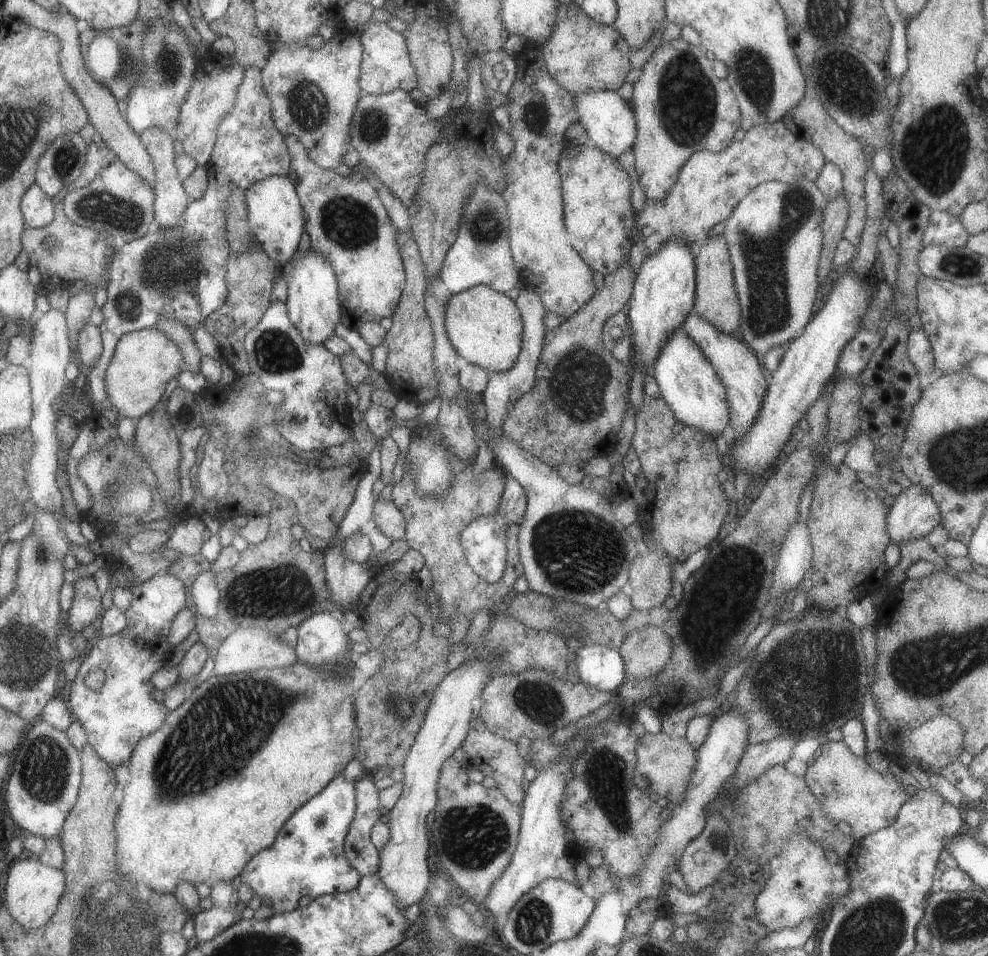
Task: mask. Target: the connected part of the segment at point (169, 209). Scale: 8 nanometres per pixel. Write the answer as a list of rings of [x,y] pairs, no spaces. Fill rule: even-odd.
[[[149,128],[143,132],[143,143],[147,154],[151,157],[155,170],[155,184],[153,186],[154,225],[159,228],[175,228],[181,226],[181,214],[189,201],[182,187],[182,182],[177,176],[175,167],[175,154],[173,152],[173,134],[163,132],[159,128]]]

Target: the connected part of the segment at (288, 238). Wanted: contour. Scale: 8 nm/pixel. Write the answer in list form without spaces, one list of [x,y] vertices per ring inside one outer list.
[[[268,176],[251,184],[244,196],[247,218],[255,241],[278,267],[282,266],[295,254],[305,232],[303,208],[293,183],[286,176]]]

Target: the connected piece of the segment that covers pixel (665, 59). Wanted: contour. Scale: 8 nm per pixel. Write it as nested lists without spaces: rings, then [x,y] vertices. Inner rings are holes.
[[[681,38],[669,40],[653,50],[641,68],[641,74],[635,83],[629,104],[635,118],[635,144],[633,156],[635,172],[639,176],[639,184],[643,196],[647,200],[663,200],[673,188],[677,174],[689,156],[699,150],[723,152],[733,139],[733,134],[740,128],[740,112],[737,99],[733,96],[726,79],[717,78],[711,68],[712,61],[705,57],[705,50],[699,46],[688,44]]]

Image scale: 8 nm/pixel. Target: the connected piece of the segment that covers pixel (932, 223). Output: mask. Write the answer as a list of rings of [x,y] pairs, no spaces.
[[[931,211],[929,224],[923,232],[923,247],[941,245],[951,248],[965,247],[969,234],[961,226],[959,216],[953,216],[945,211]]]

